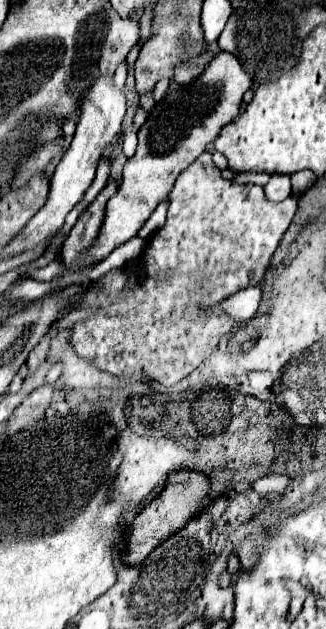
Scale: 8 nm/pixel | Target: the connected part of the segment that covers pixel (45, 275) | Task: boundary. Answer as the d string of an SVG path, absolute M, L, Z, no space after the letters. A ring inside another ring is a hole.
M54 260L44 270L34 270L34 272L28 272L26 276L34 278L34 280L40 280L40 282L50 282L50 280L54 280L54 276L58 276L58 272L62 272L62 262Z

